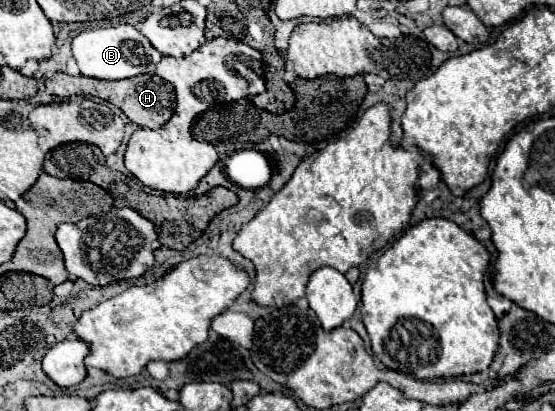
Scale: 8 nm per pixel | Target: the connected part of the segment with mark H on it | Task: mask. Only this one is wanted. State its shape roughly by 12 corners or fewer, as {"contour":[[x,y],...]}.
{"contour":[[56,73],[46,91],[112,101],[148,129],[176,109],[174,87],[158,75],[102,81]]}

